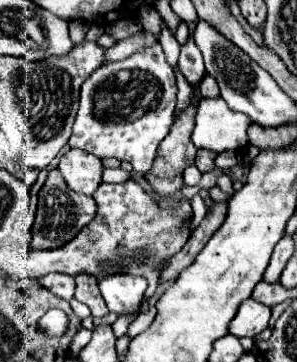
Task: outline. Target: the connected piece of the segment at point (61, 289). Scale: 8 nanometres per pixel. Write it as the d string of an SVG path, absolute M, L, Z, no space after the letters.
M48 274L46 278L40 280L44 288L48 288L52 294L56 294L62 300L72 300L74 298L74 278L66 274Z

